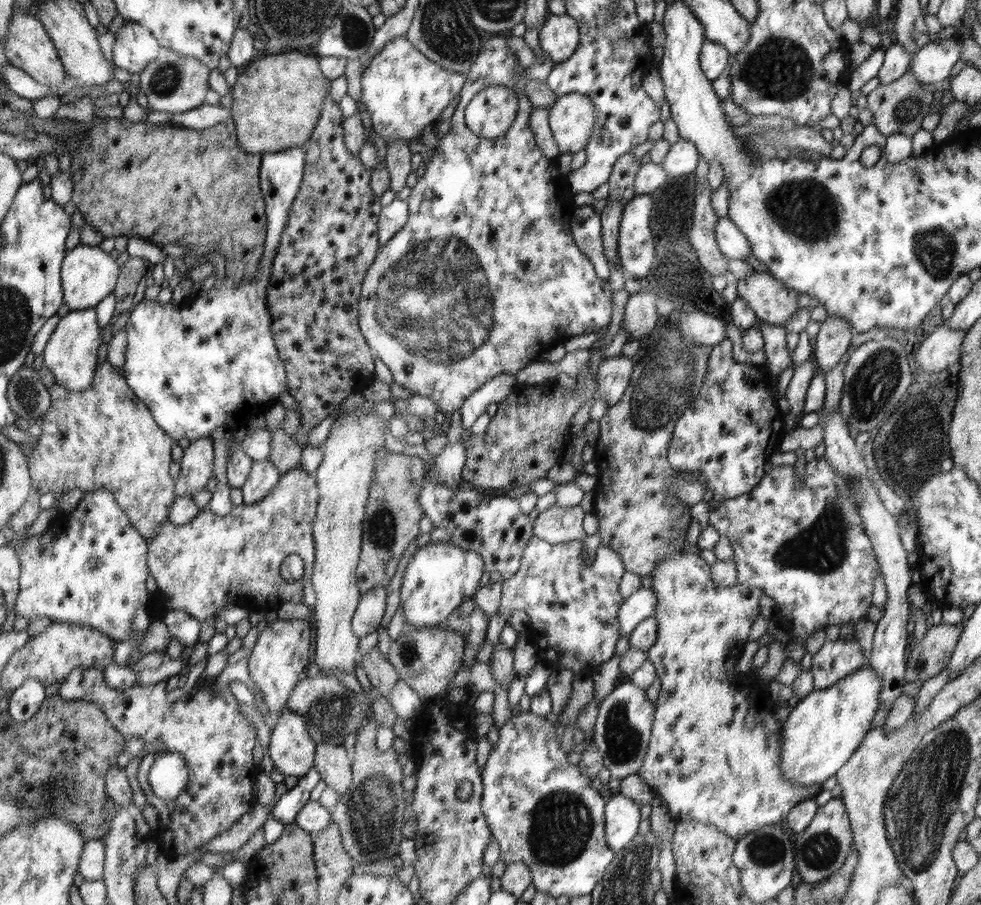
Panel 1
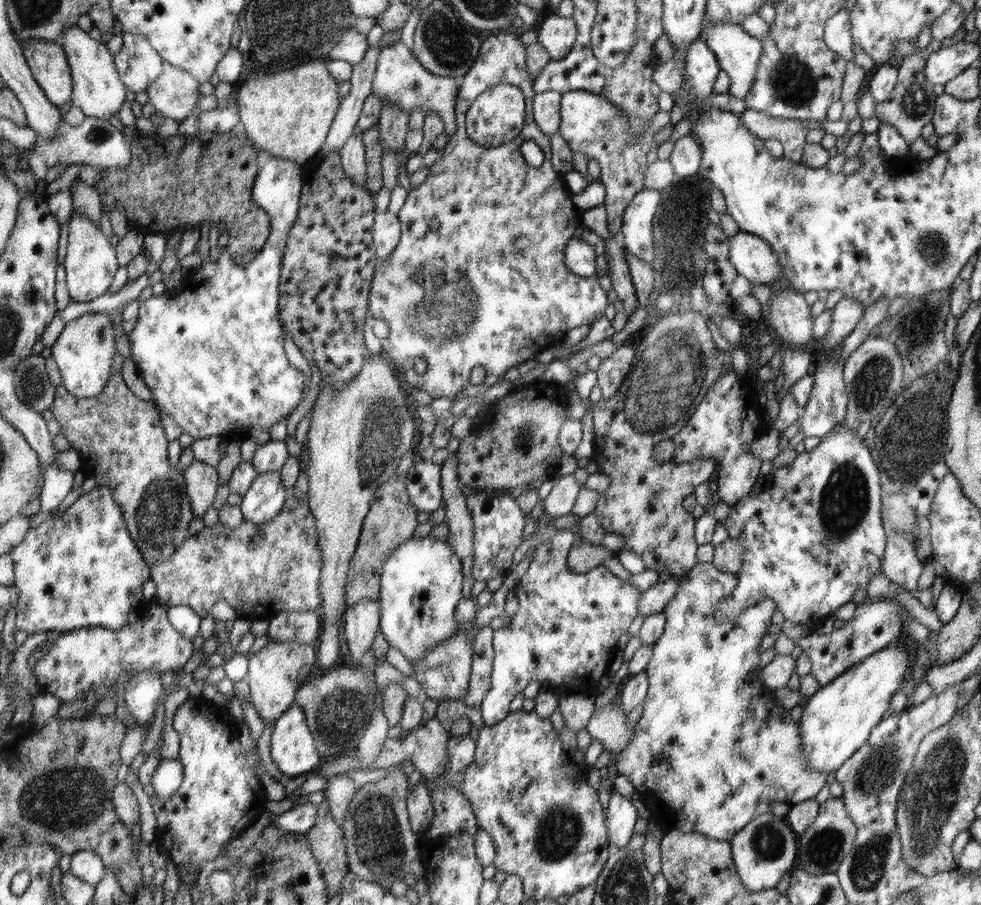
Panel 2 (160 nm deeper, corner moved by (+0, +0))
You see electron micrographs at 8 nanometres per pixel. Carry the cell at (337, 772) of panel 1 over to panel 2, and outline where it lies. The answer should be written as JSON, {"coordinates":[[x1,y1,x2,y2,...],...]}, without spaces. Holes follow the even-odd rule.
{"coordinates":[[344,772,328,779,328,787,324,790,325,797,335,815,336,824,343,828,345,816,348,814,352,798,357,794,358,786]]}

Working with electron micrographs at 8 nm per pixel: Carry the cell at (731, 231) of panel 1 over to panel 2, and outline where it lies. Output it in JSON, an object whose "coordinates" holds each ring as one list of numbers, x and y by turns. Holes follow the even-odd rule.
{"coordinates":[[737,232,729,238,729,259,738,275,747,278,752,284,766,284,772,287,783,268,776,251,762,237]]}

